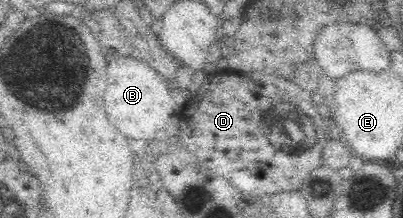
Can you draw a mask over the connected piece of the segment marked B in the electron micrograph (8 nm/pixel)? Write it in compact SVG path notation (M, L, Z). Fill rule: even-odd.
M135 55L108 63L108 87L104 93L104 101L110 123L128 139L162 139L174 113L174 101L164 79Z

